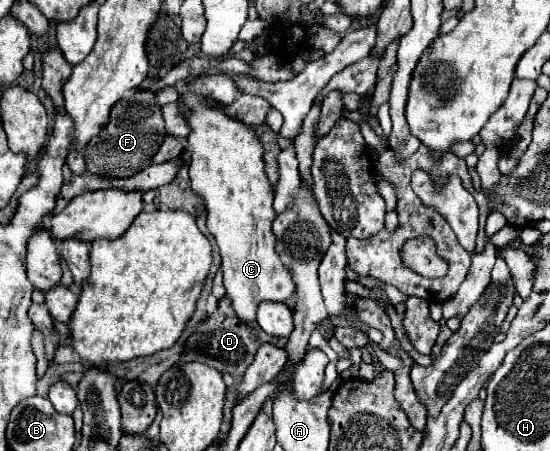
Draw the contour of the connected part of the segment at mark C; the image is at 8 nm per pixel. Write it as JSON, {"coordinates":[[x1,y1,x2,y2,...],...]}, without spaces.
{"coordinates":[[185,93,179,99,179,103,185,103,181,107,187,107,183,111,191,113,187,115,187,125,191,127,191,133,185,145,191,157,191,167,189,167,191,185,193,185,193,191,205,199,205,207,209,211,207,229,215,237,221,259,223,259,221,271,223,271,223,285,225,285,227,297,231,299,235,315,239,315,243,323,251,323,255,321,259,303,287,301,295,293,295,283,291,275,287,275,287,269,283,269,283,263,275,251,275,235,271,231,271,225,277,213,273,209,273,191,263,169,263,147,259,139,255,137,255,129,225,115,219,107,207,107,205,99,207,97,193,95,193,93]]}

